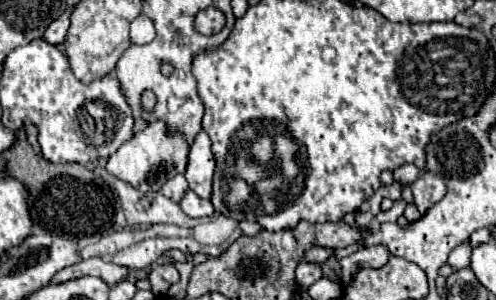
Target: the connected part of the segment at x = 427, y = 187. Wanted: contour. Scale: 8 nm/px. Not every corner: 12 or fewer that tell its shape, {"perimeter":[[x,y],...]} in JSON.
{"perimeter":[[424,172],[410,188],[424,214],[446,194],[442,178]]}

